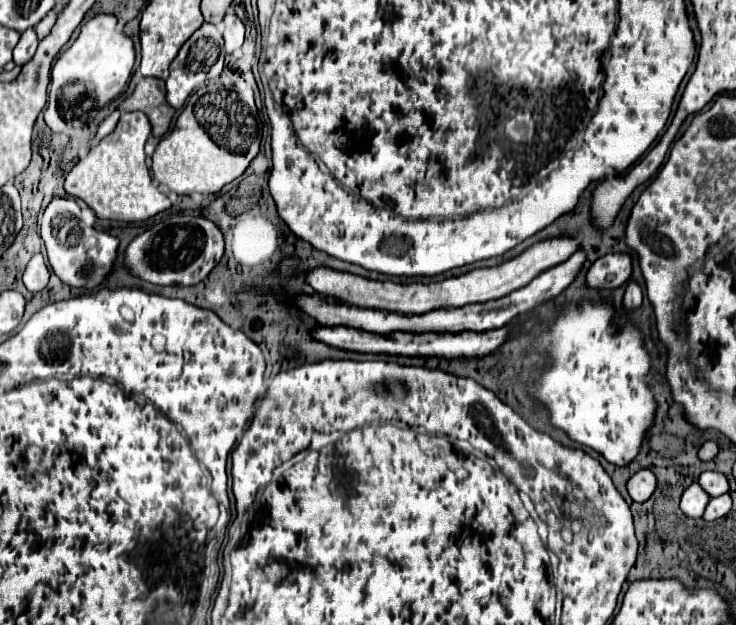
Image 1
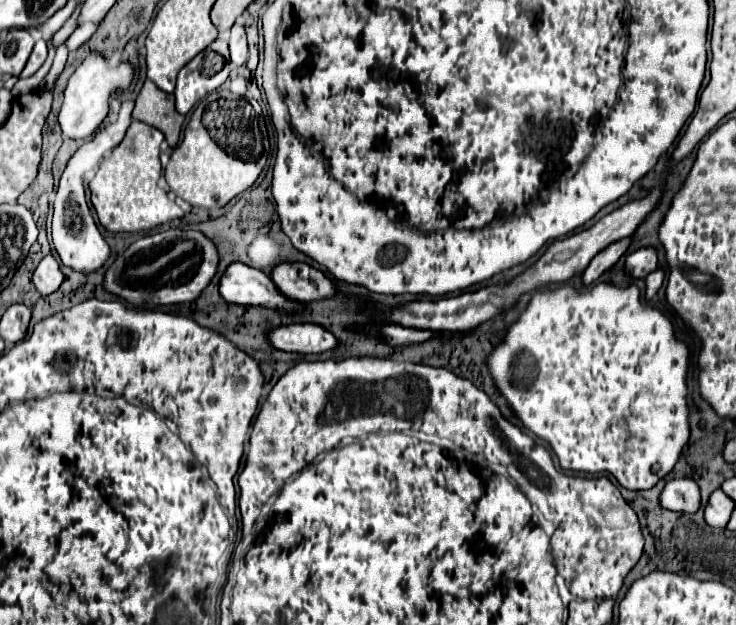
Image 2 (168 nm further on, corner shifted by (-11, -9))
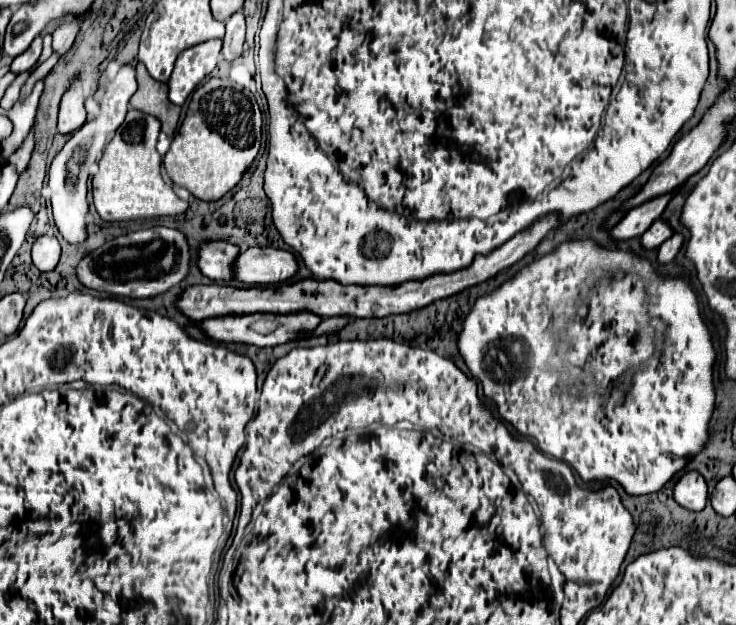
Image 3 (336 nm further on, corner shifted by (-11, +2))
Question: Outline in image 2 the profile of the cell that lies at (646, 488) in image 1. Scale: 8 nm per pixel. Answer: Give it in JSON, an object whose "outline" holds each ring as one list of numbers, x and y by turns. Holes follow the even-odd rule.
{"outline":[[672,479,666,483,660,505,678,513,696,513,700,509,700,489,692,479]]}

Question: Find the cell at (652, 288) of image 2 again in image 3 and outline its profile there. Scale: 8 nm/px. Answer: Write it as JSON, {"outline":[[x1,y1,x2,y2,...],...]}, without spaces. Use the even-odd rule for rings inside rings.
{"outline":[[674,234,672,238,668,238,660,248,658,248,658,264,668,264,674,260,674,256,678,254,682,246,682,236,680,234]]}

